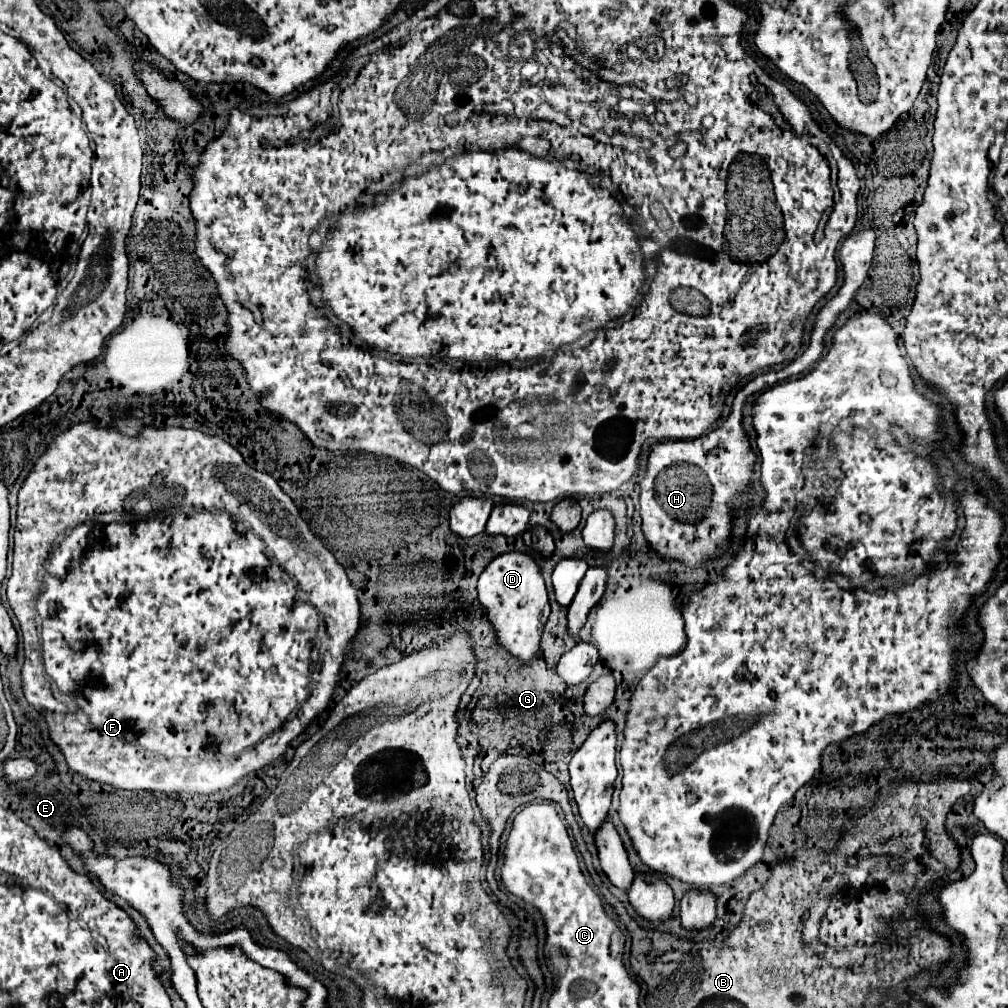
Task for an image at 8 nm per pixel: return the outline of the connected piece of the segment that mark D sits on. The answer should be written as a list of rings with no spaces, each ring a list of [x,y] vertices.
[[[507,552],[497,556],[479,578],[479,602],[489,614],[497,640],[521,662],[539,654],[539,640],[549,616],[549,598],[545,580],[535,558],[523,552]]]

